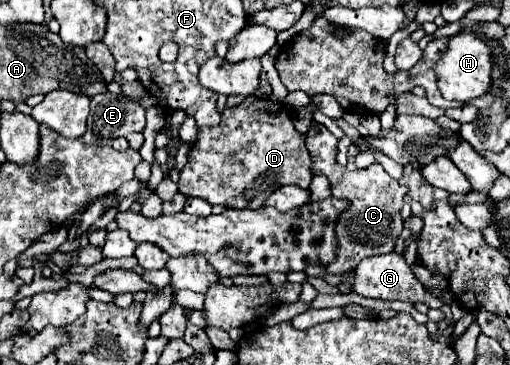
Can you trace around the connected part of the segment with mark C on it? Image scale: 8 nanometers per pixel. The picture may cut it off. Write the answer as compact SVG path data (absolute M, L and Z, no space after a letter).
M311 122L309 136L307 136L307 152L313 160L311 174L323 174L329 180L331 196L349 200L351 206L343 210L335 222L335 236L337 236L337 258L325 270L329 274L343 274L355 270L355 266L367 256L381 256L393 252L397 238L403 230L401 226L401 200L407 190L393 180L381 164L369 166L365 170L347 170L339 166L337 156L338 139L319 122Z

